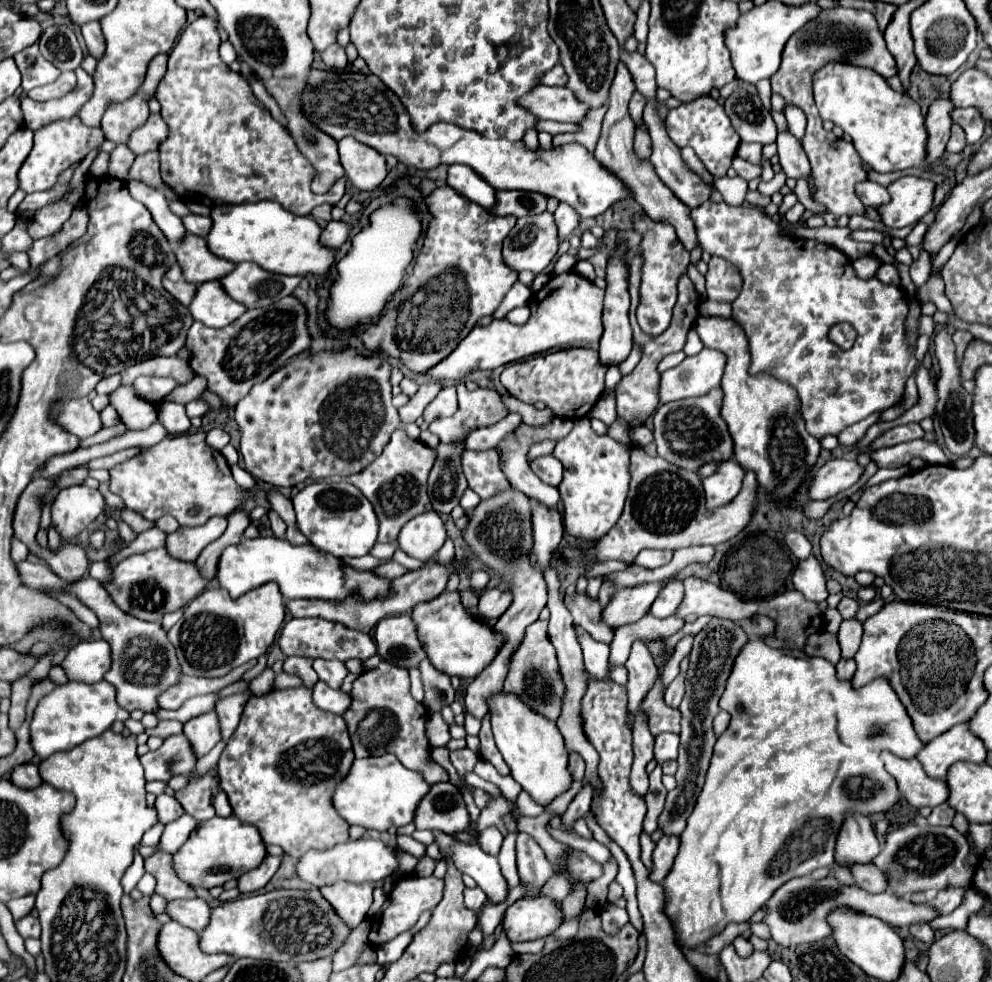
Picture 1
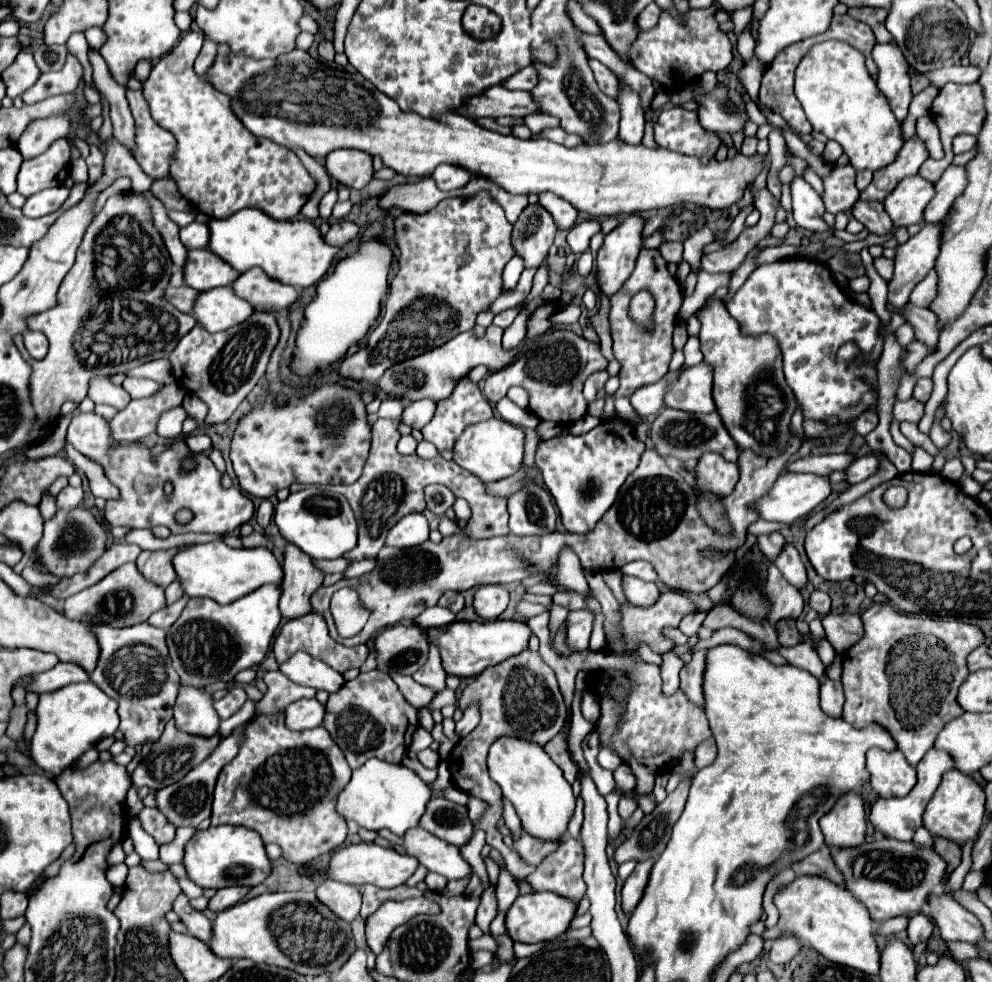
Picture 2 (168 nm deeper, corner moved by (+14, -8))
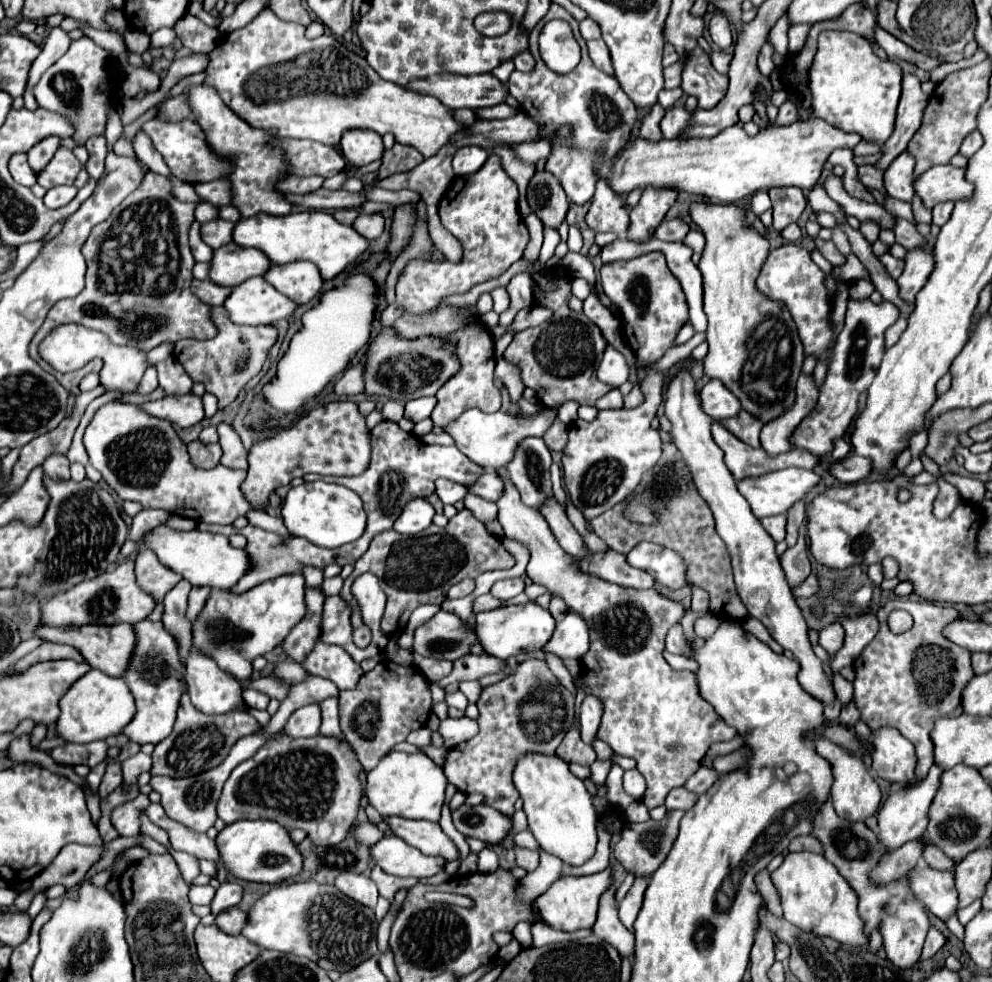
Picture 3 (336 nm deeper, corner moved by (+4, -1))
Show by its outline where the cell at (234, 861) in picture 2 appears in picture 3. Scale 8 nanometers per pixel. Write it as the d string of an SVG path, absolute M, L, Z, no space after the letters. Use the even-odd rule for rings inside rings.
M235 821L227 825L215 837L219 859L233 877L247 875L245 881L259 883L281 883L299 873L303 859L295 843L289 839L289 833L275 821Z

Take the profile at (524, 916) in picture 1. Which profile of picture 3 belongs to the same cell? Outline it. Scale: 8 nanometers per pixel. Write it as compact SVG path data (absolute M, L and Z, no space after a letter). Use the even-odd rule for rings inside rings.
M611 869L587 877L561 877L533 901L533 917L559 931L575 931L591 927L597 917L599 897L609 885L611 885Z

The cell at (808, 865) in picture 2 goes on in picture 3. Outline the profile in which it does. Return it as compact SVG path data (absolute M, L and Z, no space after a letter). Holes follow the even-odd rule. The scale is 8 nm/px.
M797 837L795 841L791 841L789 845L789 851L811 851L811 853L819 853L823 855L823 845L819 839L815 837Z

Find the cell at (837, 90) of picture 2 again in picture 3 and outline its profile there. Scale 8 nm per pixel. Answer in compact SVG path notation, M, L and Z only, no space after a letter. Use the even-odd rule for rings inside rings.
M823 31L819 49L809 69L813 111L829 125L859 133L863 141L885 145L895 129L901 95L901 69L893 61L881 61L867 39L847 31Z

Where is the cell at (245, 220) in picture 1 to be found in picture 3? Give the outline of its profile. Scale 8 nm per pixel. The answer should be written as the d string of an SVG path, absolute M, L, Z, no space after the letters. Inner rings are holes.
M299 211L285 217L257 213L247 219L239 219L233 229L233 241L241 247L253 247L263 251L271 263L311 261L321 271L323 279L333 279L347 265L351 265L367 249L367 239L361 237L353 227L337 223L327 211Z

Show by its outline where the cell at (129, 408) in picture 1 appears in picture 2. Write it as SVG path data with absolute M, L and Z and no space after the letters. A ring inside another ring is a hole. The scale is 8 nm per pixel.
M93 376L89 382L89 394L87 394L95 404L109 404L119 410L123 410L129 402L131 396L123 386L113 384L107 376Z

